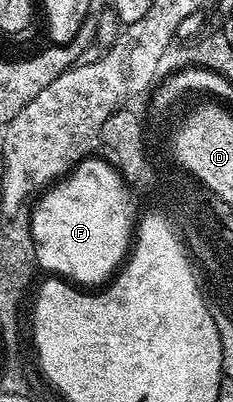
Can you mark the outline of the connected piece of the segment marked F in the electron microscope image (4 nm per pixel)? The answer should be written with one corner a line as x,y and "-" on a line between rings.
97,159
77,162
68,175
40,194
41,202
31,209
38,265
46,274
69,275
81,287
108,282
126,260
135,233
135,217
133,221
125,181
108,160
93,160

